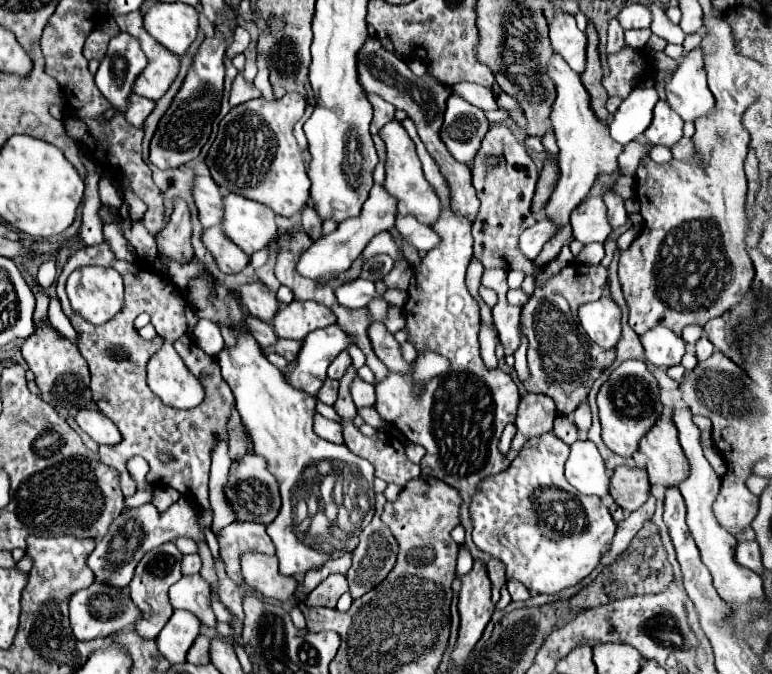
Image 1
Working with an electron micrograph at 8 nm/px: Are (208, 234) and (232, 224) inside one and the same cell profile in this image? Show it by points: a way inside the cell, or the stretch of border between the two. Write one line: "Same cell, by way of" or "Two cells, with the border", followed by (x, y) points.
Two cells, with the border (220, 225), (221, 229), (223, 230), (223, 233), (233, 243), (235, 243), (237, 247), (240, 247), (245, 253), (247, 253), (247, 255), (250, 256)

